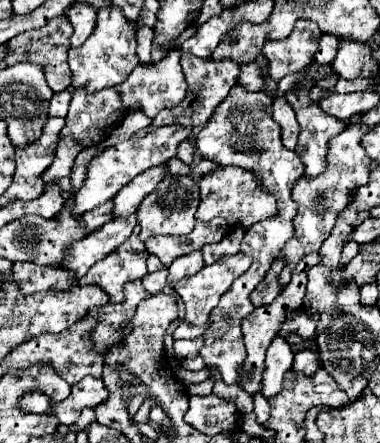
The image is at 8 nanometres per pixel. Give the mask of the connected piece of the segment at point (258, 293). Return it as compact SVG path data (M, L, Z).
M276 259L272 269L268 271L268 277L264 277L264 281L250 293L250 301L252 301L254 307L268 305L268 303L272 303L282 293L284 287L278 281L282 269L284 269L284 259Z

